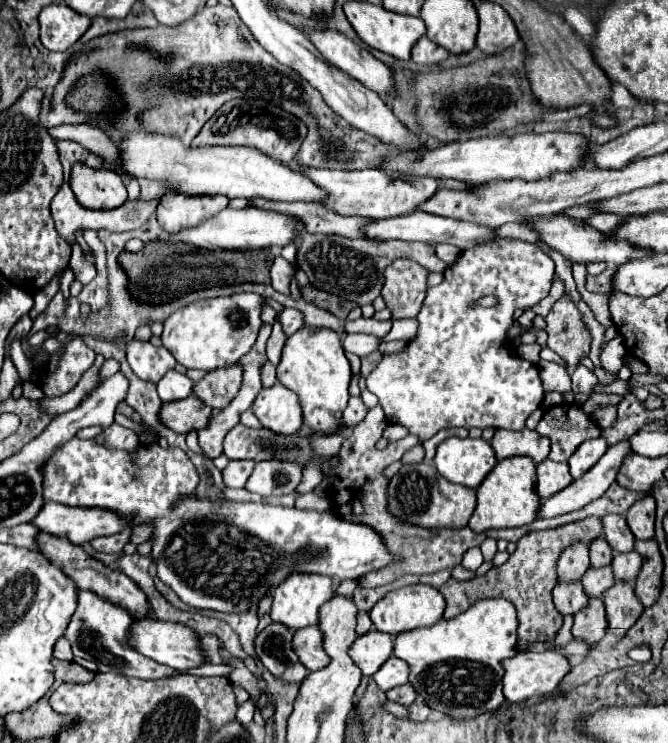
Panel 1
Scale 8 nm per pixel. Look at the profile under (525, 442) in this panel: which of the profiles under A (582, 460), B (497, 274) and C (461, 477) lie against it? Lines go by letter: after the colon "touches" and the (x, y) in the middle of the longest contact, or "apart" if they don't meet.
A: apart
B: touches (510, 429)
C: touches (494, 451)

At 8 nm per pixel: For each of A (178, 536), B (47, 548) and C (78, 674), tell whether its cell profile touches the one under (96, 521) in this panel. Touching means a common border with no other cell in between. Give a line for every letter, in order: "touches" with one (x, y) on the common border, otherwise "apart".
A: touches (88, 507)
B: touches (60, 537)
C: apart

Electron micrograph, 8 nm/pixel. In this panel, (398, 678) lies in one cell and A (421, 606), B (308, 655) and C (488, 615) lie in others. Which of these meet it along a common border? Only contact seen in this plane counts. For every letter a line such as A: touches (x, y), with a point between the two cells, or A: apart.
A: apart
B: apart
C: touches (405, 662)

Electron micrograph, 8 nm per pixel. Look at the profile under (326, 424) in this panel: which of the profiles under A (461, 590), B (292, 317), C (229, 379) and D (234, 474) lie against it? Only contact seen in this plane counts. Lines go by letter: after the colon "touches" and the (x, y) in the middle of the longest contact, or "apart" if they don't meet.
A: apart
B: touches (296, 330)
C: apart
D: apart

